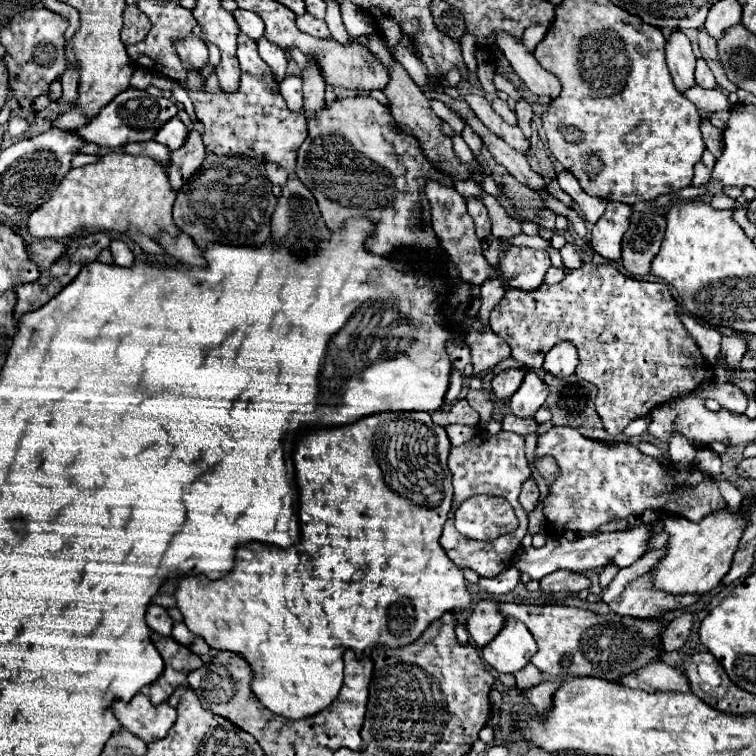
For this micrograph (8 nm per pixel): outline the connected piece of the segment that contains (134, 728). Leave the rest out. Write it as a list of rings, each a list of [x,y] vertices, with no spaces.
[[[142,693],[132,697],[132,701],[122,703],[116,701],[112,705],[120,725],[128,729],[132,735],[140,737],[144,743],[152,743],[164,739],[170,727],[176,723],[176,709],[168,703],[154,707],[150,699]]]

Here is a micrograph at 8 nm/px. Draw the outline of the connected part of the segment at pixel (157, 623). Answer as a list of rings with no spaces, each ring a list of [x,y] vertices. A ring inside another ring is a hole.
[[[150,605],[150,607],[148,607],[146,621],[148,621],[148,627],[150,627],[154,633],[162,635],[162,637],[168,637],[170,631],[172,631],[172,619],[170,619],[170,615],[166,613],[166,609],[160,607],[160,605]]]

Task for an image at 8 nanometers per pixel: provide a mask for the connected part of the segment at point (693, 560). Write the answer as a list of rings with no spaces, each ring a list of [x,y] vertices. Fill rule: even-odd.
[[[744,505],[738,513],[732,513],[730,507],[710,513],[698,523],[692,523],[684,517],[676,517],[672,513],[662,515],[664,531],[670,533],[670,541],[666,545],[666,557],[650,571],[654,577],[654,589],[660,589],[670,595],[684,593],[708,593],[712,591],[722,577],[728,573],[732,557],[738,549],[738,541],[744,535],[748,519],[744,519]]]

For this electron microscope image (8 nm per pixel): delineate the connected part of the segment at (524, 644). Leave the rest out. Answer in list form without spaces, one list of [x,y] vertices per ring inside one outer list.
[[[508,617],[504,629],[484,649],[484,661],[498,673],[516,673],[528,665],[538,645],[526,625],[518,619]]]

